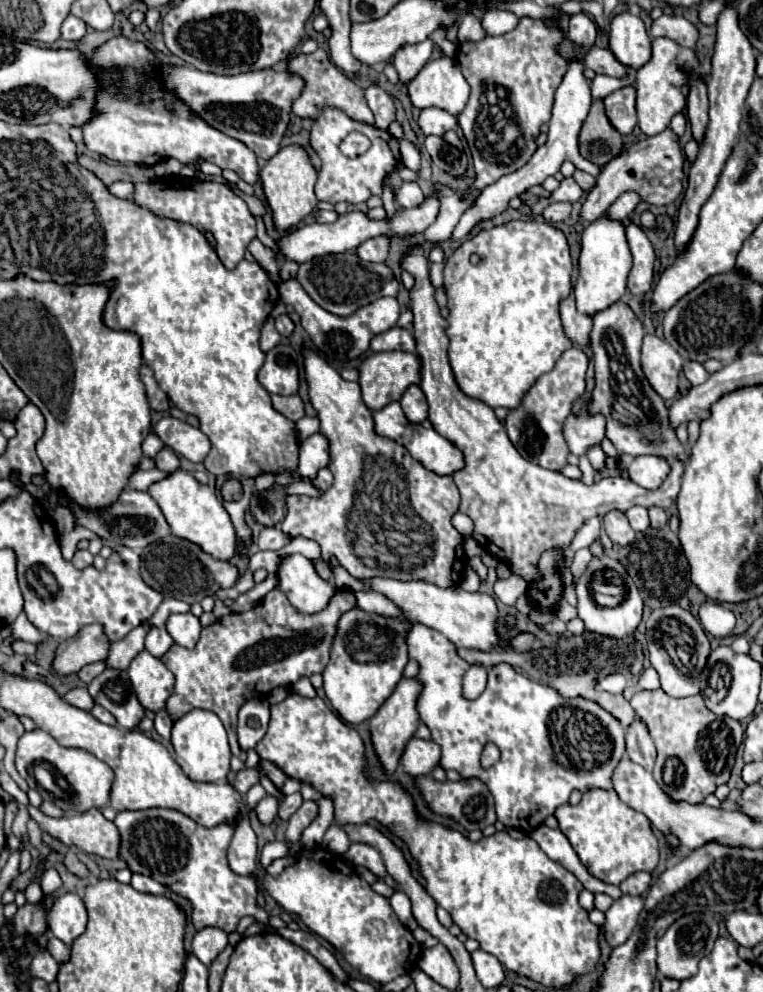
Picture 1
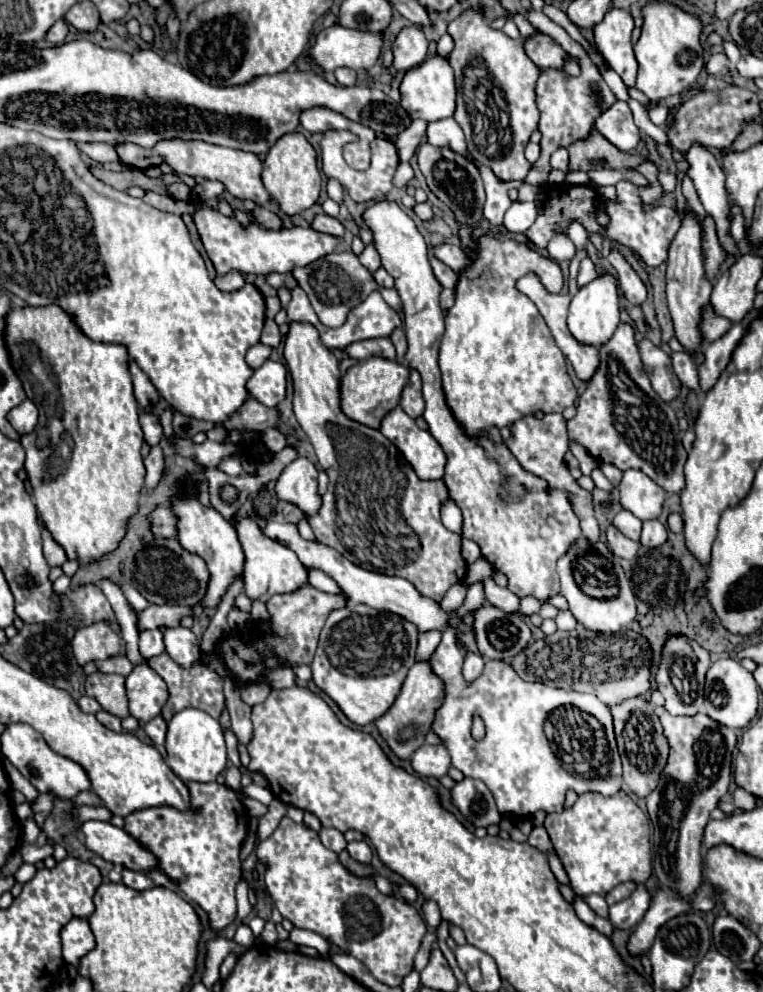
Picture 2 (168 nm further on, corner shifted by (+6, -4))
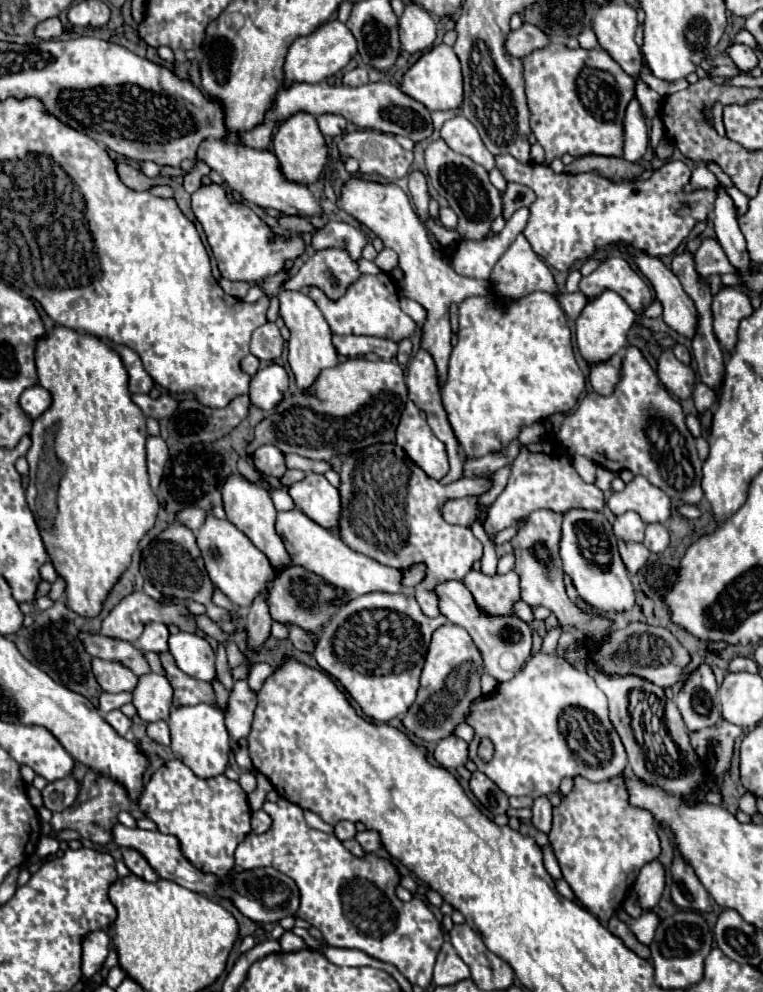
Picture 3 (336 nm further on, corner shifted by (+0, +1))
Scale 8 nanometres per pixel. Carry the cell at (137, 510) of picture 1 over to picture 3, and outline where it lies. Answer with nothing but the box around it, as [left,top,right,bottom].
[176,508,206,532]

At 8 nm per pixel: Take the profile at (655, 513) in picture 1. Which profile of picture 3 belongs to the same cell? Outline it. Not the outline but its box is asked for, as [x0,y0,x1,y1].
[644,524,670,554]

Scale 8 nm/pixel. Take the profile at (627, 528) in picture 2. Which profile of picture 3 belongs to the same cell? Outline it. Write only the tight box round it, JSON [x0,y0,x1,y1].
[612,512,646,542]

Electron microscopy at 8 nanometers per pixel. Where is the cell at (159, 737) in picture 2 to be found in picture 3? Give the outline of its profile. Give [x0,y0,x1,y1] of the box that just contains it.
[148,720,170,746]

